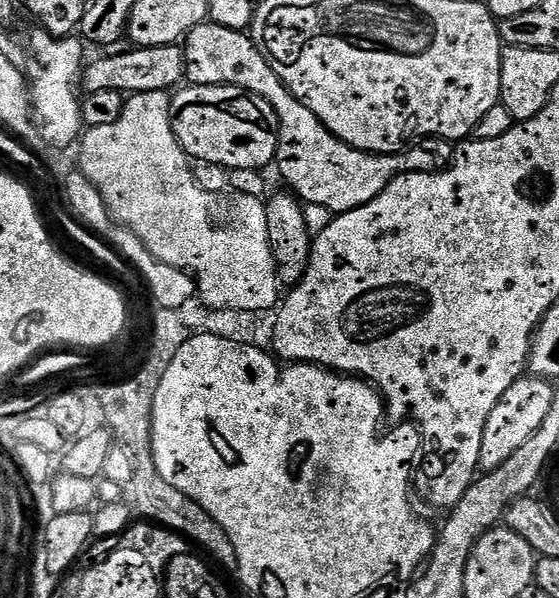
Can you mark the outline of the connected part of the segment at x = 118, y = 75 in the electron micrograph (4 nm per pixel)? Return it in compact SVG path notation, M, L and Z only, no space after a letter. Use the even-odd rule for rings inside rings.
M181 46L173 47L134 47L122 51L119 55L106 53L90 68L81 72L81 86L89 93L101 91L121 91L127 96L148 93L149 91L169 92L170 87L177 88L183 82L186 73L186 57Z

